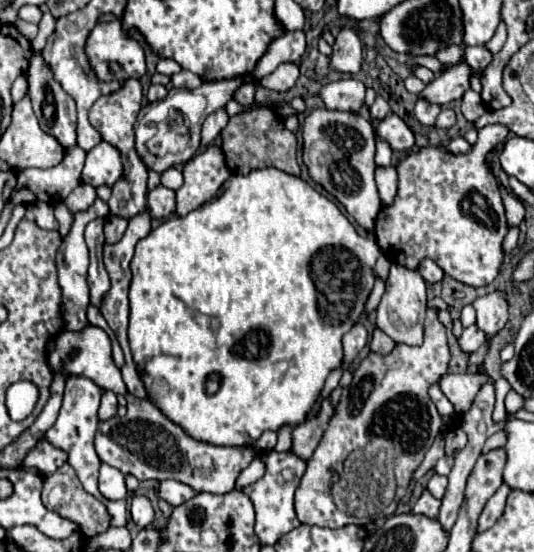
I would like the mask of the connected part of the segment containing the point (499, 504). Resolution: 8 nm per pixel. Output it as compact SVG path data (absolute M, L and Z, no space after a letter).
M503 484L485 504L481 516L479 516L479 528L477 532L483 532L487 528L491 528L501 516L503 516L503 510L505 510L505 502L507 502L507 496L509 496L511 488L507 484Z

